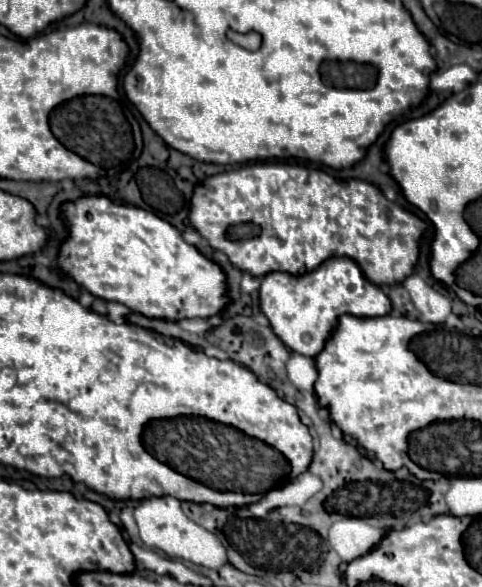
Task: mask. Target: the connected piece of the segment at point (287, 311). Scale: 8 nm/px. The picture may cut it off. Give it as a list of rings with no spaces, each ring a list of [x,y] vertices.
[[[330,257],[306,275],[264,275],[260,285],[260,309],[284,345],[288,345],[294,353],[316,357],[338,327],[340,315],[350,313],[356,317],[378,317],[388,315],[392,305],[384,291],[362,275],[358,263],[348,257]]]

